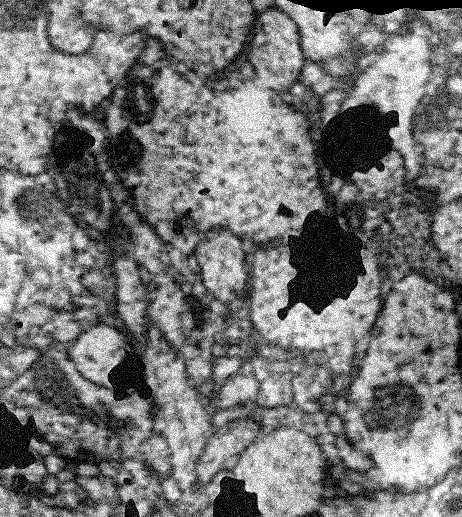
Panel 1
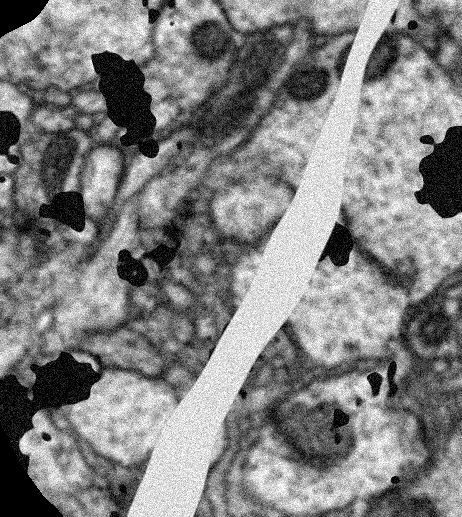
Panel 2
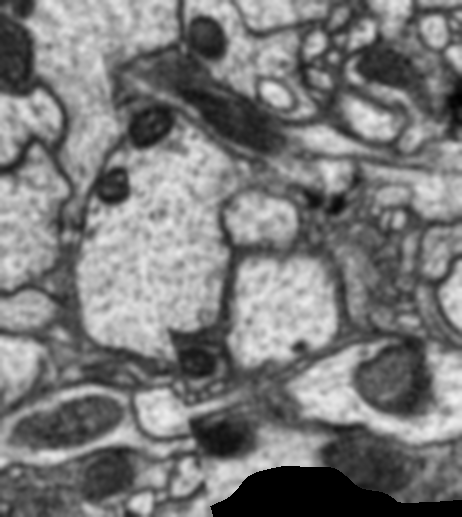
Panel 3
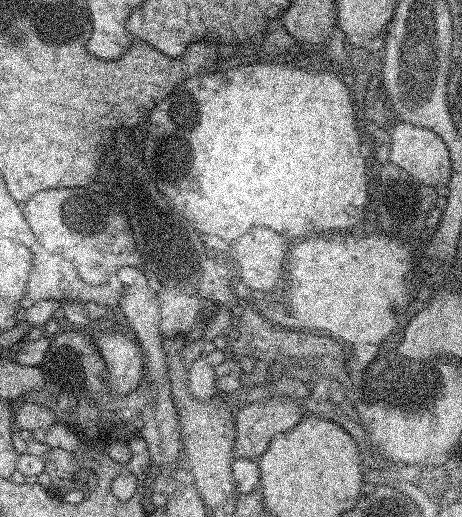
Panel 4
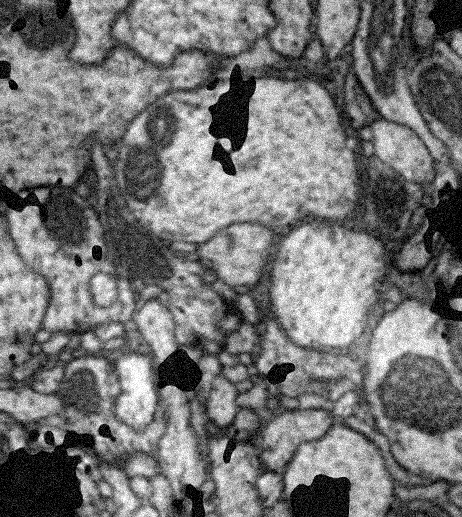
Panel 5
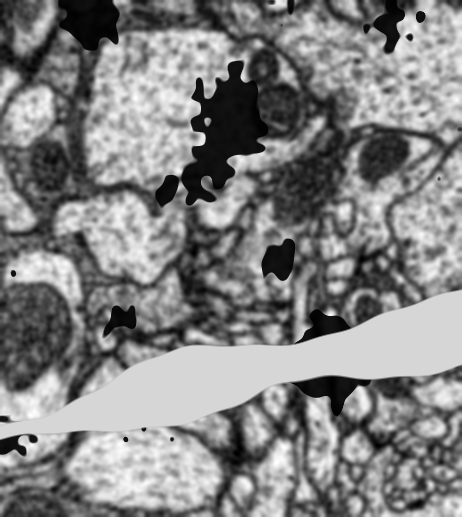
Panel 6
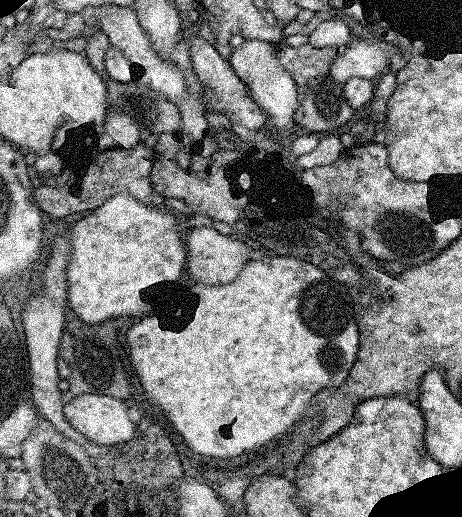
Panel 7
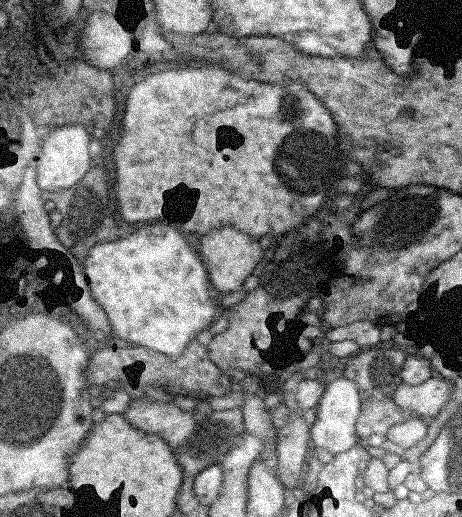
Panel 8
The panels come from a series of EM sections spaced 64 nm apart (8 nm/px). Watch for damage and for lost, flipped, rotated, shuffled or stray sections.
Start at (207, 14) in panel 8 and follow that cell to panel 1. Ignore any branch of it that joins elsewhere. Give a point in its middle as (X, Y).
(274, 55)

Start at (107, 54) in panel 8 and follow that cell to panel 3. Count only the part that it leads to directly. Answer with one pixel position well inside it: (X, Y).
(8, 365)

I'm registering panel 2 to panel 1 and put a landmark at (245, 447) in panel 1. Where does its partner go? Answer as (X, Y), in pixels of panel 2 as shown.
(129, 371)

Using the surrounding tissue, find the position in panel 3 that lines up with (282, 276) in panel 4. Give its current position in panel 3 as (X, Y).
(278, 241)

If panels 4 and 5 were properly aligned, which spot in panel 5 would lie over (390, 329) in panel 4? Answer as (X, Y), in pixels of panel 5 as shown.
(362, 331)

